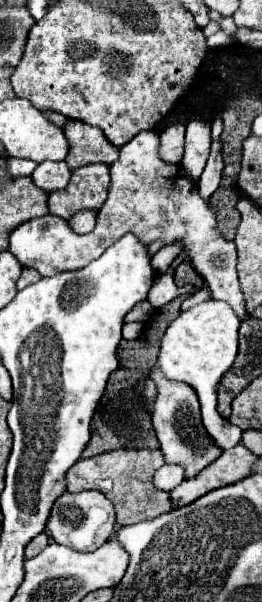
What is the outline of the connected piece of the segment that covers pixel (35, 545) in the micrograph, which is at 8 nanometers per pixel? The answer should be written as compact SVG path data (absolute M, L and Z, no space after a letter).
M45 532L39 534L39 536L35 536L35 538L27 544L27 548L25 548L25 558L37 556L37 552L41 552L41 550L47 546L47 542L49 542L49 538L47 538Z

